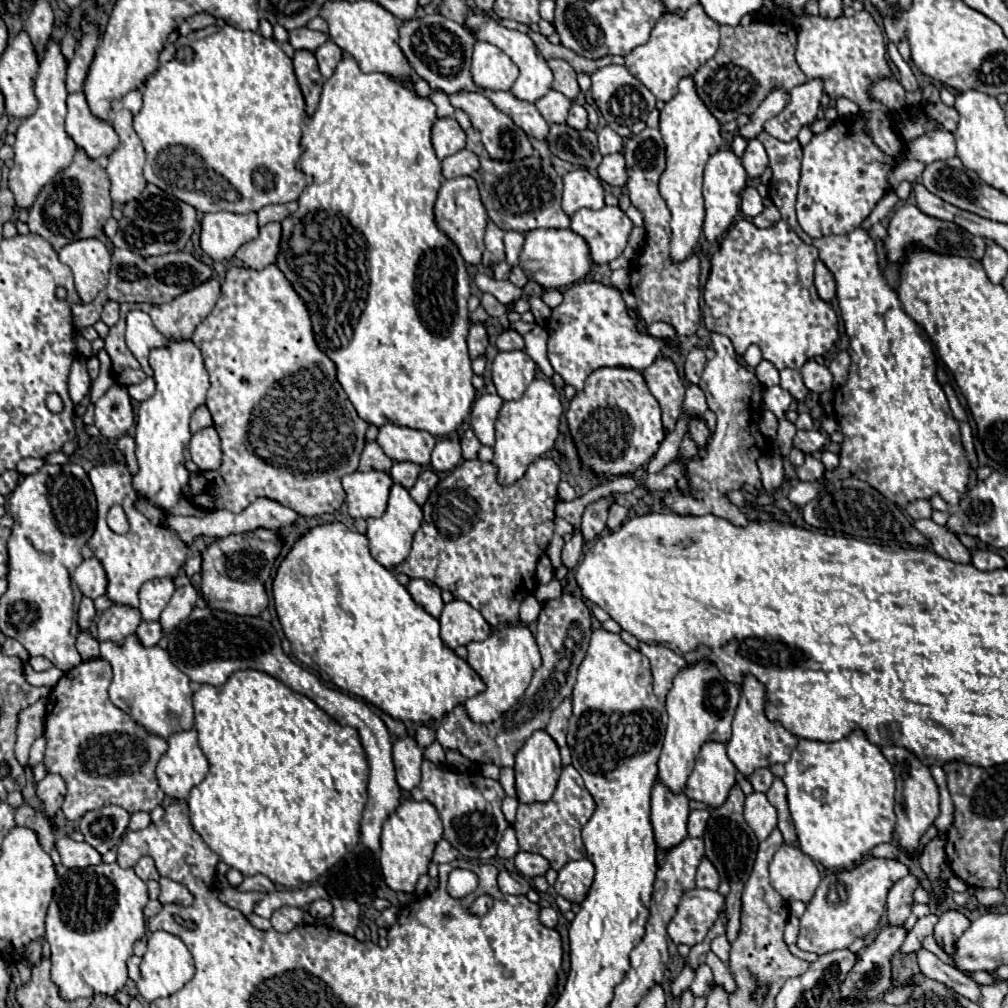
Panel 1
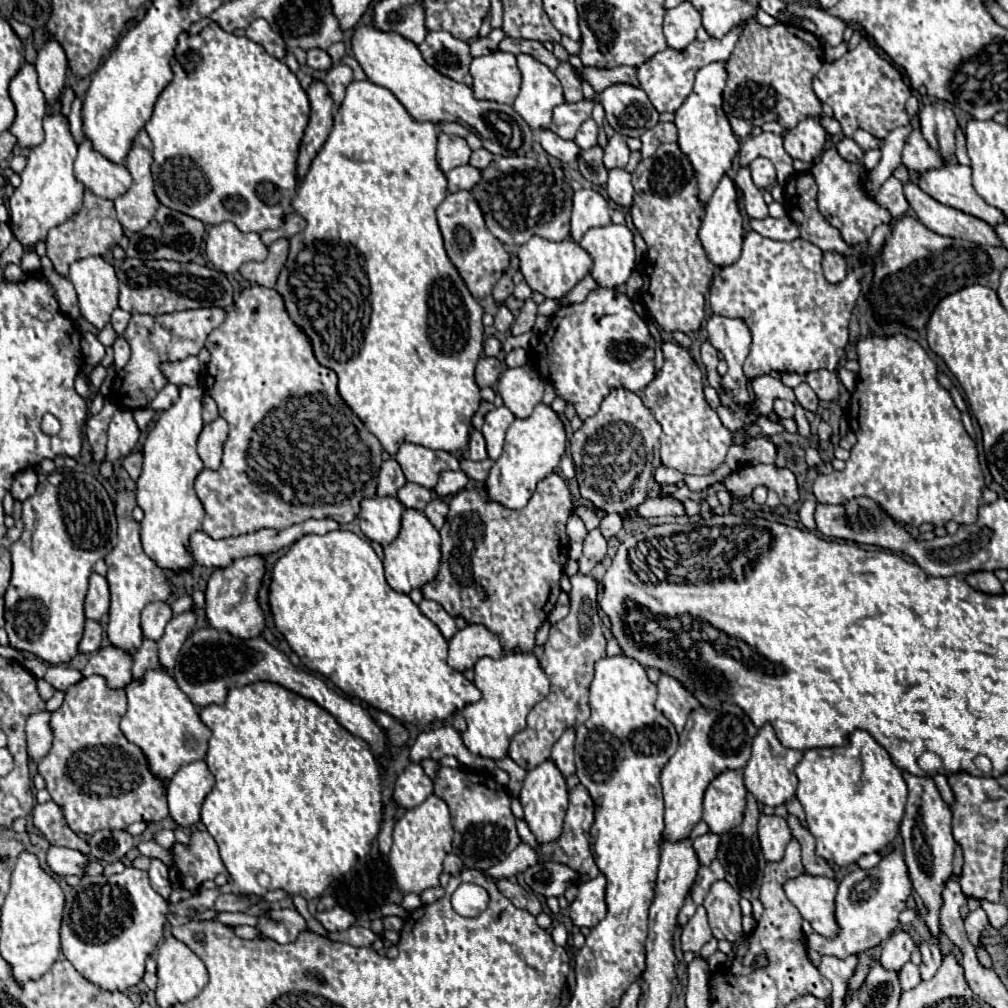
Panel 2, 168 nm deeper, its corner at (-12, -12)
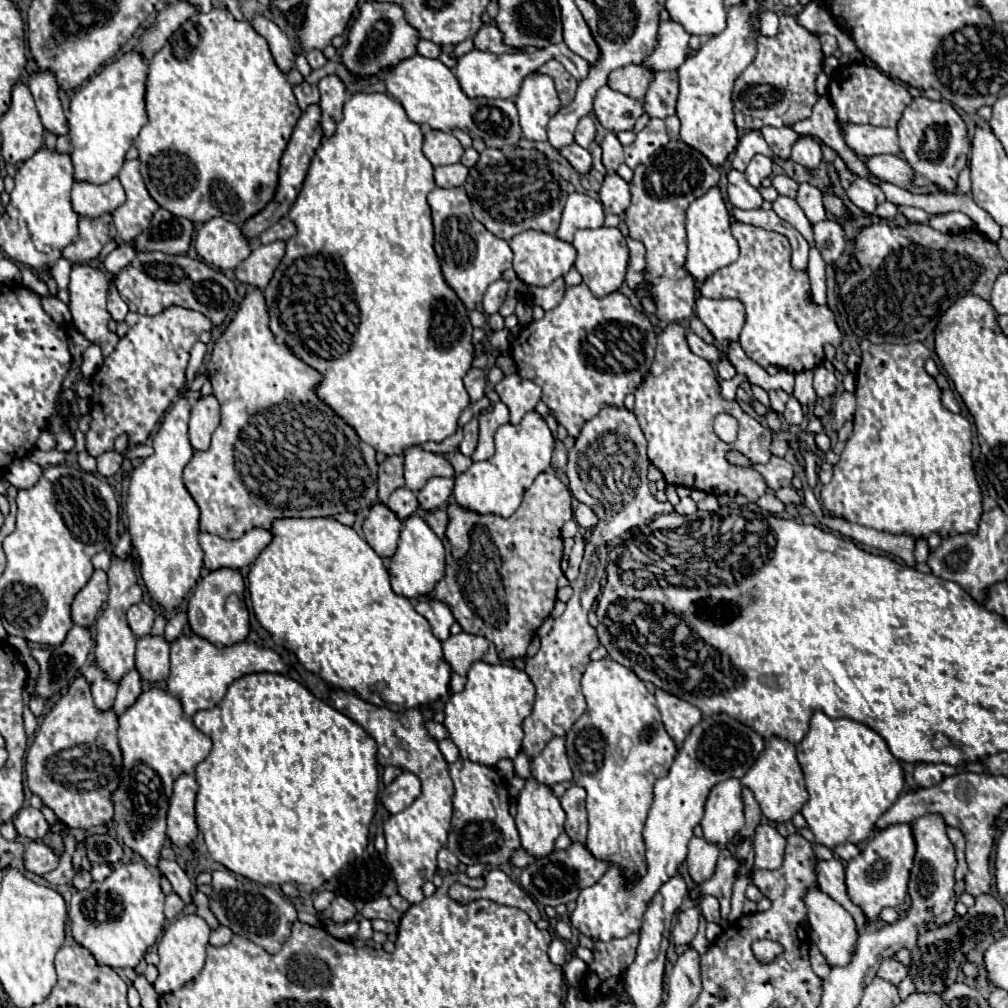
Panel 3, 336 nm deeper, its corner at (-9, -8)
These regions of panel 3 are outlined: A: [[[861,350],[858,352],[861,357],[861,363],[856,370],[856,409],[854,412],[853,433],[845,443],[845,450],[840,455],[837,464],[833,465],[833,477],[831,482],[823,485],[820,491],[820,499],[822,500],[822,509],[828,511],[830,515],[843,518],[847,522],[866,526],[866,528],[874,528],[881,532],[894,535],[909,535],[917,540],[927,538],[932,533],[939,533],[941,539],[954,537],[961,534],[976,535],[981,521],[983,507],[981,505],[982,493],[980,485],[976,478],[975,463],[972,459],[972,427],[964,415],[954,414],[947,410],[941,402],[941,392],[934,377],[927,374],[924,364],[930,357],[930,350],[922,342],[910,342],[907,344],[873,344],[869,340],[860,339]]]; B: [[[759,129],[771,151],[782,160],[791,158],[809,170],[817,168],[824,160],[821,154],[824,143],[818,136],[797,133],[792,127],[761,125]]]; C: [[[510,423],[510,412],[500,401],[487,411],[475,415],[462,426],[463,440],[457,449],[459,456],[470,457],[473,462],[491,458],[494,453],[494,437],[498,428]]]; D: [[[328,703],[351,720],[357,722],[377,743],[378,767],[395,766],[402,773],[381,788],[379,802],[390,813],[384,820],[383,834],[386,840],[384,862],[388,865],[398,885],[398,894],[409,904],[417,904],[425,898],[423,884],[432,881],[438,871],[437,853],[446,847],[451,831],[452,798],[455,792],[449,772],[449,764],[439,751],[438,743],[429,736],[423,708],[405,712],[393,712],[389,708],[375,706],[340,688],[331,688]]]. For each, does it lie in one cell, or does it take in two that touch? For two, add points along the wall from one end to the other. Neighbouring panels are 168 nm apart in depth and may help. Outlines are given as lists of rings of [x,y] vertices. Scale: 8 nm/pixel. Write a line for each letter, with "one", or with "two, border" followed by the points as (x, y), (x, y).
A: one
B: two, border (821, 145), (809, 136), (803, 136), (791, 147), (790, 157)
C: two, border (477, 415), (477, 442), (470, 456)
D: two, border (402, 772), (410, 771), (418, 779), (420, 792), (409, 805), (390, 815)

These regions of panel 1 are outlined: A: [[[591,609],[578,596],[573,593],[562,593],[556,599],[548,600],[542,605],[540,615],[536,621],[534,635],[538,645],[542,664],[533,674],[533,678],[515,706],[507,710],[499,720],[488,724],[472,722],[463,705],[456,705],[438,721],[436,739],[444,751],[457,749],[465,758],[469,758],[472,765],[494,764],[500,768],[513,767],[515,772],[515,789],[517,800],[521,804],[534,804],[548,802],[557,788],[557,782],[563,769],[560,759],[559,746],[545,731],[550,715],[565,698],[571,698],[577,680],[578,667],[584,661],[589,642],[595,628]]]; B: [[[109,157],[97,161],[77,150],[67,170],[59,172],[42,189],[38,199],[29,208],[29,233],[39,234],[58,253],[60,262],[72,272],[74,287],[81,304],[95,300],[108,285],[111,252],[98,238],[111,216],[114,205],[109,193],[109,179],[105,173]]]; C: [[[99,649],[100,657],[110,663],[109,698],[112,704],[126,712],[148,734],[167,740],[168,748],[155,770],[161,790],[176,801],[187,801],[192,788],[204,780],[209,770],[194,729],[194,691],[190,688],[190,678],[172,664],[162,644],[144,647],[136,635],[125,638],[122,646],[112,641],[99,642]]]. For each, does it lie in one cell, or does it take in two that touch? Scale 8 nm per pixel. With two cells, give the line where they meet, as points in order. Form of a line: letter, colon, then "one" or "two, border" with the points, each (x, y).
A: two, border (544, 730), (538, 729), (519, 748), (515, 754), (513, 766)
B: two, border (97, 238), (76, 239), (64, 245), (58, 252)
C: two, border (193, 729), (173, 733), (167, 740)

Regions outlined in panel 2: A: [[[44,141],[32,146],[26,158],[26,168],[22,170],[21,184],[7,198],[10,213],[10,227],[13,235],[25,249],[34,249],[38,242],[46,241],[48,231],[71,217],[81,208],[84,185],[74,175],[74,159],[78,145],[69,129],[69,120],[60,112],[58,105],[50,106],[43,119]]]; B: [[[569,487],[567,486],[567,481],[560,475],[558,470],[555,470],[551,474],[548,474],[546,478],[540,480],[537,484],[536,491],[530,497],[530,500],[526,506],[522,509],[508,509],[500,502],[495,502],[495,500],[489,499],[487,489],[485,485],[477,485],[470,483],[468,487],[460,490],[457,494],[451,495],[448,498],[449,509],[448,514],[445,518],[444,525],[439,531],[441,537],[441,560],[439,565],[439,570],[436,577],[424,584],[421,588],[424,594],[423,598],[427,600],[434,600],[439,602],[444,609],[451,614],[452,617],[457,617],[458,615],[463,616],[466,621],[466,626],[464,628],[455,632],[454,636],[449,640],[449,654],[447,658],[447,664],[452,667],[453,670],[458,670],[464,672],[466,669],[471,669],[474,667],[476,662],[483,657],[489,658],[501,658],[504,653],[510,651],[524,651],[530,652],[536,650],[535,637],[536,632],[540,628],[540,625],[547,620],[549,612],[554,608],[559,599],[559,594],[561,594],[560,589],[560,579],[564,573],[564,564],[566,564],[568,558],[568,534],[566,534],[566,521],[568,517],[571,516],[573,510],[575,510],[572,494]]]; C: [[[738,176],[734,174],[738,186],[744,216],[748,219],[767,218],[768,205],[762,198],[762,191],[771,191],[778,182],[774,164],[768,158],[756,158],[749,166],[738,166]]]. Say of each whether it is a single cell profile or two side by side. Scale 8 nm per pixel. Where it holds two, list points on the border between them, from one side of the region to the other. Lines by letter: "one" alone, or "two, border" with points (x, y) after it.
A: one
B: two, border (467, 623), (483, 623), (497, 635), (499, 644), (505, 652)
C: two, border (749, 166), (751, 179), (761, 191)

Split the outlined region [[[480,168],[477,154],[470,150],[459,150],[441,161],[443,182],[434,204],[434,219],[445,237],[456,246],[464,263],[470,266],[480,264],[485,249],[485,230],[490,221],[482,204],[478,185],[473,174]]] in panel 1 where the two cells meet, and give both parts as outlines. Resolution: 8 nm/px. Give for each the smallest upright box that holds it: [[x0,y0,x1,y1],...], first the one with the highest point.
[[441,150,480,179],[434,177,490,265]]

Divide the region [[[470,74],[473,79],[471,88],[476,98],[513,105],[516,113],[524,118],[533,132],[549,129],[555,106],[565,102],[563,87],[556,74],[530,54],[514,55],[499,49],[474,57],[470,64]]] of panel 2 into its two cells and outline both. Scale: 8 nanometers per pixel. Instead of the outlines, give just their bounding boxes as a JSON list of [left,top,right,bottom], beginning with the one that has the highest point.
[[470,52,521,105],[514,54,565,132]]

